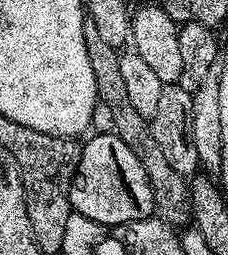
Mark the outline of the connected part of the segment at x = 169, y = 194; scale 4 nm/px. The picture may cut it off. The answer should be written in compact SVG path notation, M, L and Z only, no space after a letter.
M91 21L85 23L83 40L87 44L87 60L91 63L91 72L95 72L98 99L105 102L107 108L111 108L111 113L115 115L113 133L123 140L123 144L127 144L127 148L131 148L131 152L135 152L135 156L139 156L149 177L156 213L174 227L184 227L191 218L190 183L187 181L186 175L175 172L175 168L171 168L171 163L163 157L163 152L155 141L150 119L139 116L139 112L135 112L135 108L131 108L131 104L125 99L127 87L125 87L119 69L119 60L121 59L119 50L102 39L95 24Z

